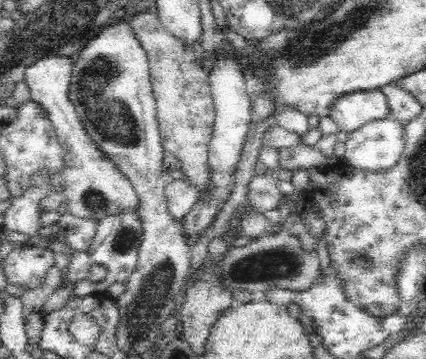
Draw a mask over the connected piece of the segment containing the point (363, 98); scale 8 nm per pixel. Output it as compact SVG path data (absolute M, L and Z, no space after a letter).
M380 89L354 92L338 98L329 115L347 133L354 133L370 122L391 118L388 97Z

